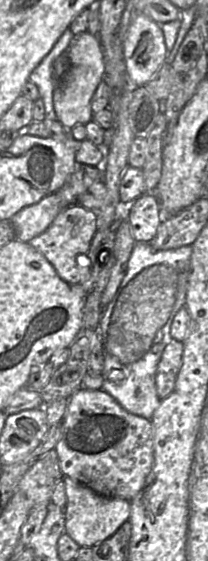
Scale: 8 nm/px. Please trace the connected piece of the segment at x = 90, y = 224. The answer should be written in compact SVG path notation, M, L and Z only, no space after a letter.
M72 204L60 211L50 226L28 244L44 255L63 281L69 284L82 284L90 277L88 252L96 231L97 212L80 204Z

